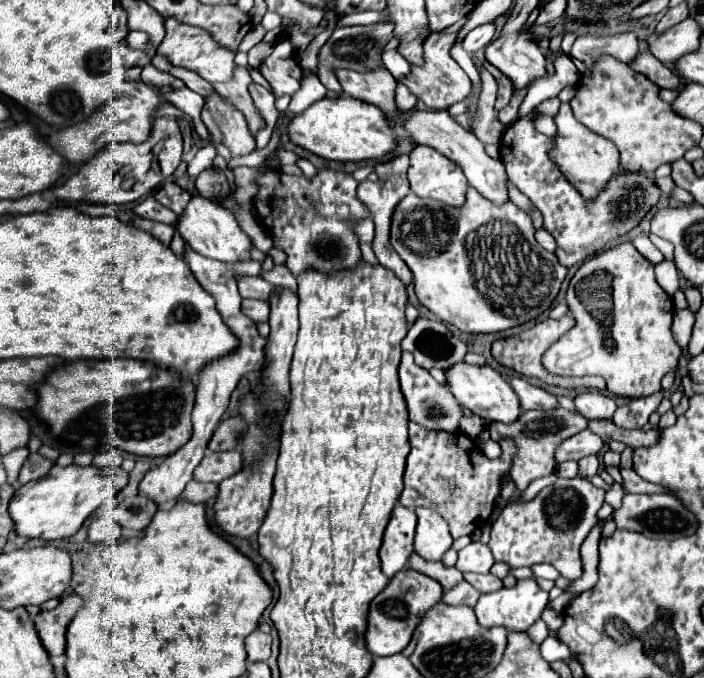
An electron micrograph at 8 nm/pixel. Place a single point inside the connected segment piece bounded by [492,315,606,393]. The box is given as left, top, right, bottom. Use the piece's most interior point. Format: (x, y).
(522, 352)

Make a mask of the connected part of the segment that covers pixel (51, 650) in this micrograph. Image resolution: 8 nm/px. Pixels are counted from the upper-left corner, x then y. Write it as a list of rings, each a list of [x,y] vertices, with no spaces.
[[[78,595],[62,597],[60,605],[52,611],[42,611],[34,617],[34,625],[38,629],[40,641],[48,655],[64,655],[66,651],[66,629],[78,609],[82,607],[82,599]]]

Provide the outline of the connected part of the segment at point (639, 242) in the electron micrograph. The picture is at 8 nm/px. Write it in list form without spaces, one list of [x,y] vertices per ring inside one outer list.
[[[636,237],[636,239],[634,239],[634,247],[636,247],[650,263],[654,263],[654,265],[664,261],[664,255],[652,245],[652,241],[650,241],[648,237]]]

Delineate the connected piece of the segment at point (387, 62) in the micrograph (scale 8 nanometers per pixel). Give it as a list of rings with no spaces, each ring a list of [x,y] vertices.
[[[396,49],[386,51],[386,53],[382,55],[382,63],[384,63],[384,67],[394,75],[396,81],[400,81],[402,77],[406,77],[406,75],[410,73],[410,65],[408,65],[408,61],[406,61]]]

